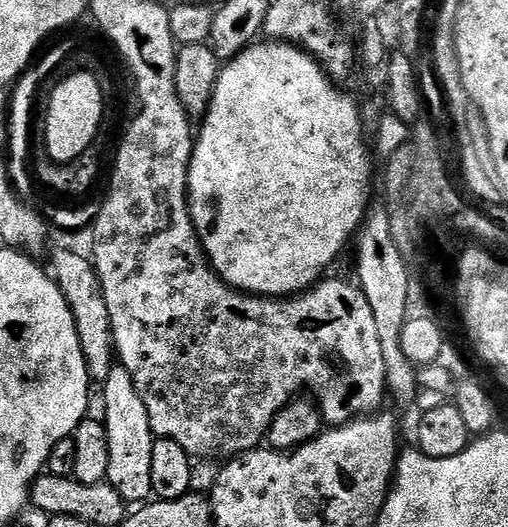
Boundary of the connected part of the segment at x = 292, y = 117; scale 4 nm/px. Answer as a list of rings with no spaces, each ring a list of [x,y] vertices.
[[[262,39],[257,43],[250,45],[248,48],[243,50],[242,53],[236,55],[232,60],[225,62],[219,68],[218,71],[218,82],[214,88],[214,94],[210,100],[210,106],[206,112],[205,117],[201,118],[200,125],[202,130],[197,130],[196,140],[194,142],[194,154],[190,160],[190,174],[188,175],[188,196],[190,199],[190,214],[194,220],[194,226],[198,232],[198,237],[202,240],[202,246],[206,252],[206,258],[209,259],[211,267],[218,272],[219,277],[222,278],[226,284],[232,286],[243,293],[251,295],[257,295],[260,297],[288,297],[296,293],[303,292],[310,288],[311,285],[317,285],[319,281],[323,280],[326,268],[333,263],[338,257],[338,252],[346,245],[346,240],[353,238],[355,234],[361,230],[367,216],[368,210],[371,208],[372,202],[370,202],[370,184],[374,181],[374,165],[370,162],[370,151],[372,155],[372,149],[366,146],[367,134],[362,128],[362,110],[359,102],[354,102],[348,94],[345,93],[345,88],[339,87],[335,82],[330,80],[329,75],[326,74],[325,69],[310,56],[309,53],[304,49],[298,48],[296,45],[289,44],[285,41],[275,41],[273,39]]]

